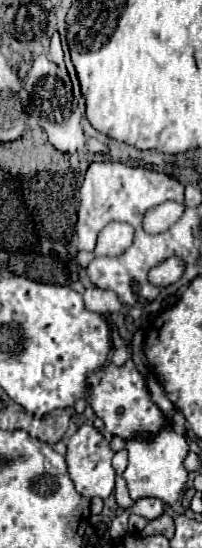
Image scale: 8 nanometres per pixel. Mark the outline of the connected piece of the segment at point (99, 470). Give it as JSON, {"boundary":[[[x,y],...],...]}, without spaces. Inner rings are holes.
{"boundary":[[[82,425],[70,439],[68,439],[68,453],[66,453],[66,463],[68,463],[68,473],[76,485],[76,491],[88,499],[100,497],[106,499],[112,489],[114,489],[114,469],[112,469],[112,449],[110,443],[92,427],[92,425]]]}

